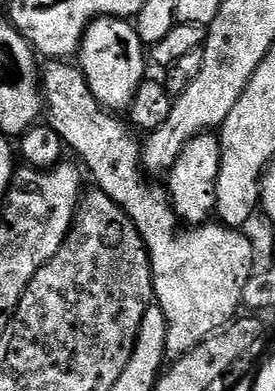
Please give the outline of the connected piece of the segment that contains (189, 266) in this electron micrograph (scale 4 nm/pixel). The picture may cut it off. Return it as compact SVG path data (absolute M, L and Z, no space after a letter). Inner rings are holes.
M53 58L40 69L39 83L43 93L43 108L47 113L47 123L59 130L66 149L78 156L76 159L93 175L96 187L110 196L118 206L135 222L139 234L149 251L149 261L153 267L153 298L165 315L166 357L170 361L186 356L199 342L215 334L223 325L238 315L242 307L243 288L255 272L253 267L253 244L244 231L229 228L220 222L206 222L196 226L182 226L176 211L170 203L170 195L164 187L152 184L143 167L143 148L134 129L124 119L102 108L87 86L87 78L76 63L65 58Z

